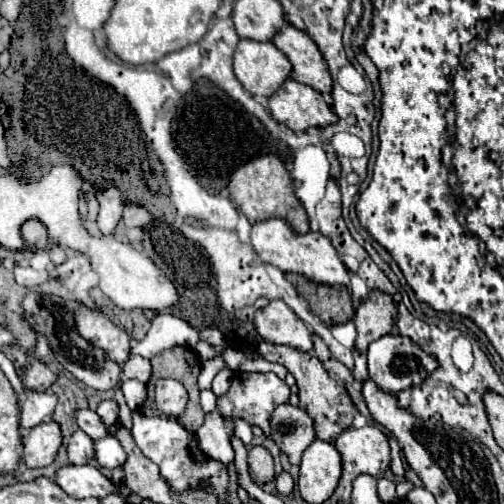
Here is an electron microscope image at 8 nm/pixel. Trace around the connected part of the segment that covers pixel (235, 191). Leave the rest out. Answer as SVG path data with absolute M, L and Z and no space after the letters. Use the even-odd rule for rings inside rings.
M265 154L265 156L253 158L245 166L241 166L231 176L229 190L233 194L233 202L241 208L241 212L247 216L247 220L251 224L271 218L271 216L279 216L279 218L285 218L291 224L291 228L295 228L295 232L309 230L309 216L293 192L293 180L287 172L287 168L283 166L283 162L277 156Z

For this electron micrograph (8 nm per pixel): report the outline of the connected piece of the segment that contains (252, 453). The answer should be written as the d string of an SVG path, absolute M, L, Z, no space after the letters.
M263 446L249 448L249 474L255 480L255 484L263 486L265 482L273 482L273 456Z

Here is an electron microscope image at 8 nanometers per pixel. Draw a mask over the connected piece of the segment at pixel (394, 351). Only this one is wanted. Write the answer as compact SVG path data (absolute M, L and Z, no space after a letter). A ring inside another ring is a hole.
M387 334L375 342L369 344L369 352L367 352L367 358L369 358L369 376L371 380L385 392L399 392L399 390L405 390L405 388L411 388L411 386L419 386L423 384L431 372L435 372L439 368L439 362L433 354L421 350L411 338L407 336L401 336L401 334Z

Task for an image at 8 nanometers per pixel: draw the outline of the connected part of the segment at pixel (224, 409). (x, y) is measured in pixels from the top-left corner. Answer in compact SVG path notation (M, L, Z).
M237 372L237 374L233 374L227 394L219 396L217 408L205 416L203 426L195 432L195 438L199 440L199 448L203 448L203 452L207 452L207 456L221 460L225 464L231 464L233 456L235 456L233 446L231 446L231 438L233 438L233 430L235 430L235 418L243 418L247 424L263 428L265 436L269 436L267 428L271 422L271 414L275 412L275 408L279 404L285 404L289 400L289 394L291 394L289 386L281 378L277 378L273 372L267 372L267 374Z

